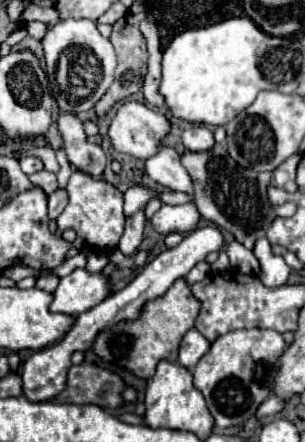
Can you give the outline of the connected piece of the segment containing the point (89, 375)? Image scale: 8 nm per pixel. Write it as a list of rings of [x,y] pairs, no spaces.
[[[82,362],[68,370],[66,388],[52,398],[58,404],[96,404],[100,408],[124,406],[122,392],[126,382],[120,374],[114,374],[92,362]]]

